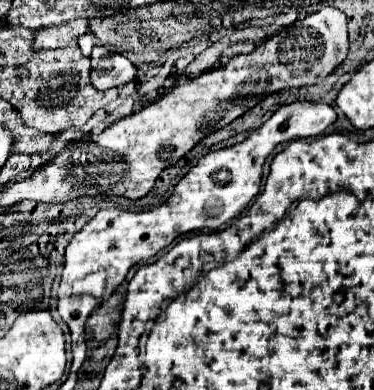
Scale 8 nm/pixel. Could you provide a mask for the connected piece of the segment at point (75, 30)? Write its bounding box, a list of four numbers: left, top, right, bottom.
[35,18,89,48]

